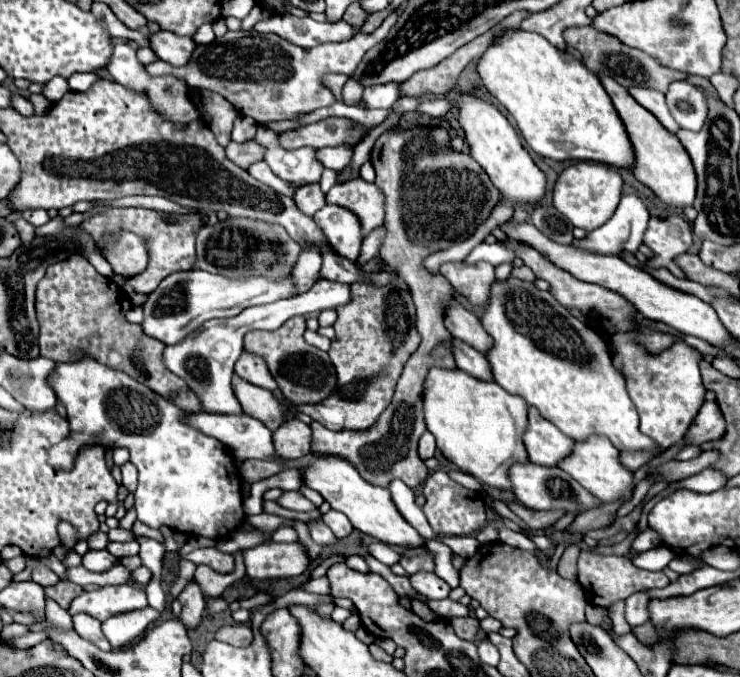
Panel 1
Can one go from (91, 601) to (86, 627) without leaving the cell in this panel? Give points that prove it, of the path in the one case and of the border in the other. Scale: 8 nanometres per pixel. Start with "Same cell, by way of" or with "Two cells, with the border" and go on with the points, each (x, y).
Two cells, with the border (73, 616), (79, 613), (86, 613), (87, 615), (91, 615), (91, 617), (94, 617), (95, 619), (98, 619), (100, 622), (102, 622)

